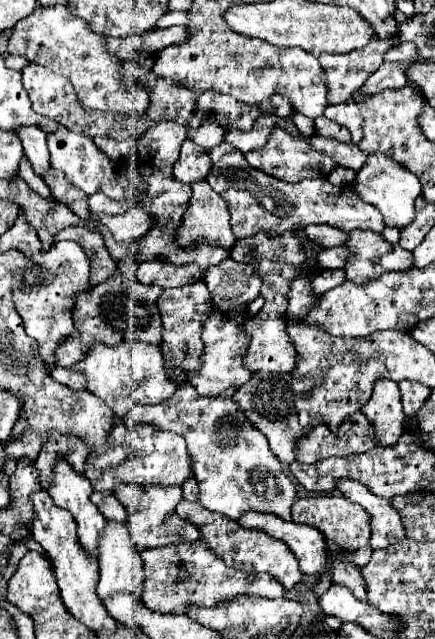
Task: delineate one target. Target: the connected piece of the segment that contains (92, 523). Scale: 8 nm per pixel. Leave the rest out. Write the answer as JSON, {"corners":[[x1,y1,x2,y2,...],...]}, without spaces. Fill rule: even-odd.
{"corners":[[65,459,57,461,53,473,55,481,49,489,49,495,53,497,57,507,63,507,73,515,73,519,77,521,77,537,81,547,89,553,91,559,97,559,99,535,105,529,107,521,89,499,93,493,91,483,85,477,77,475]]}

